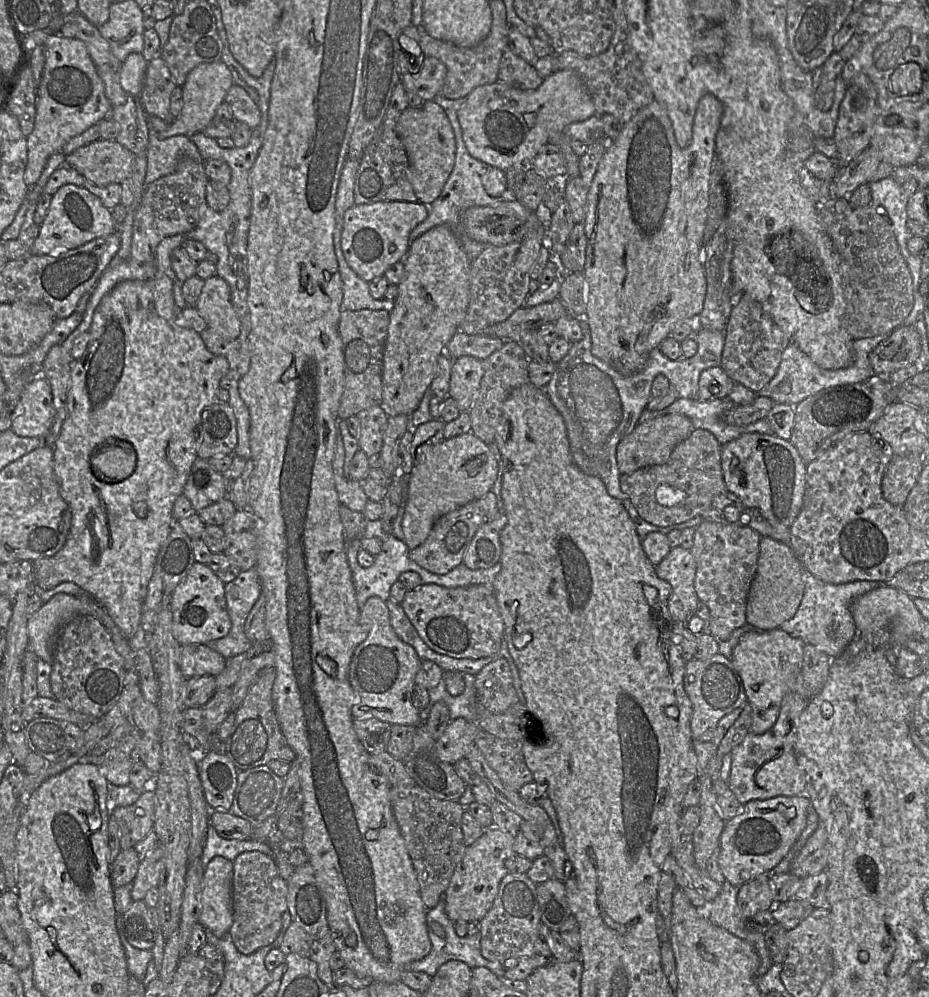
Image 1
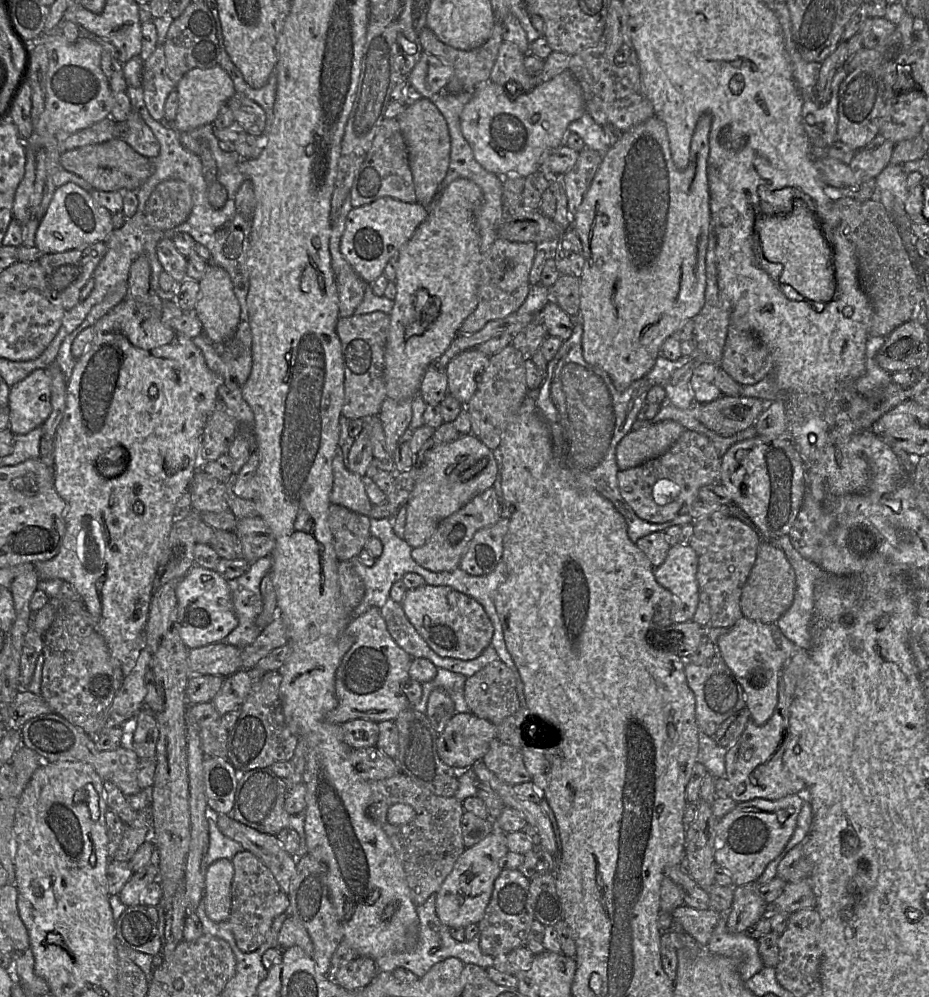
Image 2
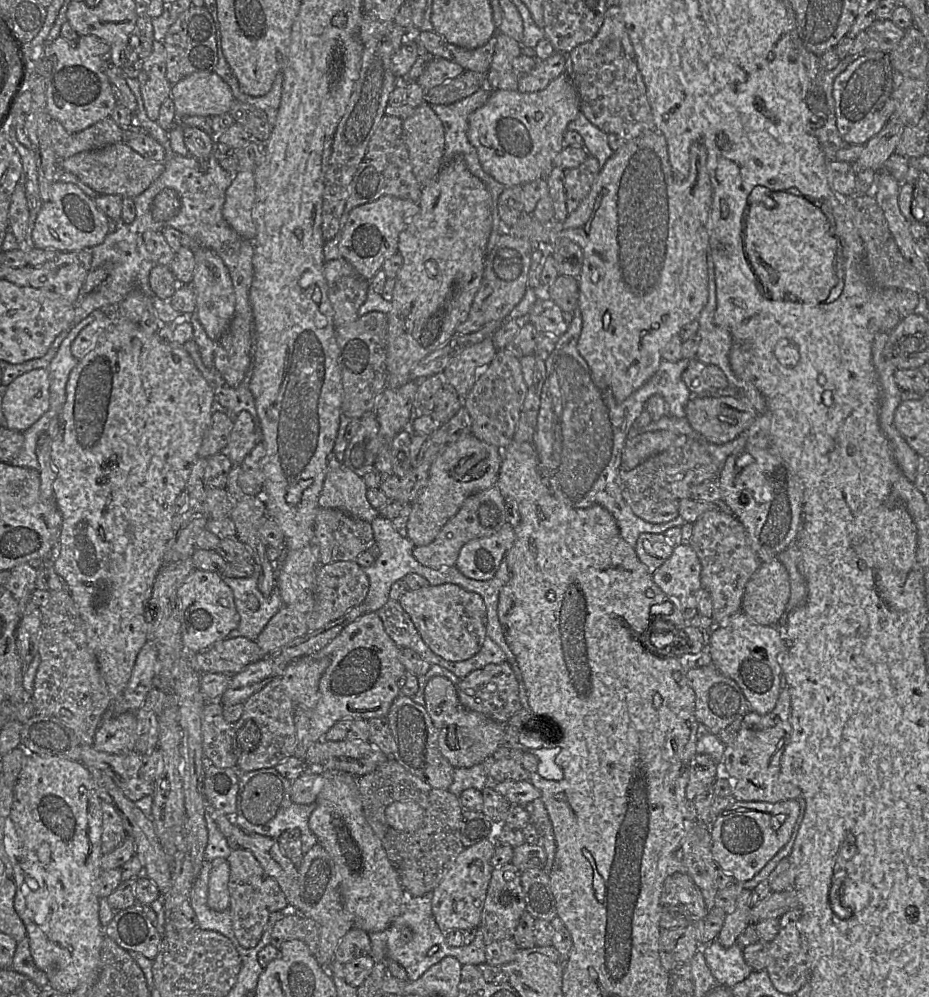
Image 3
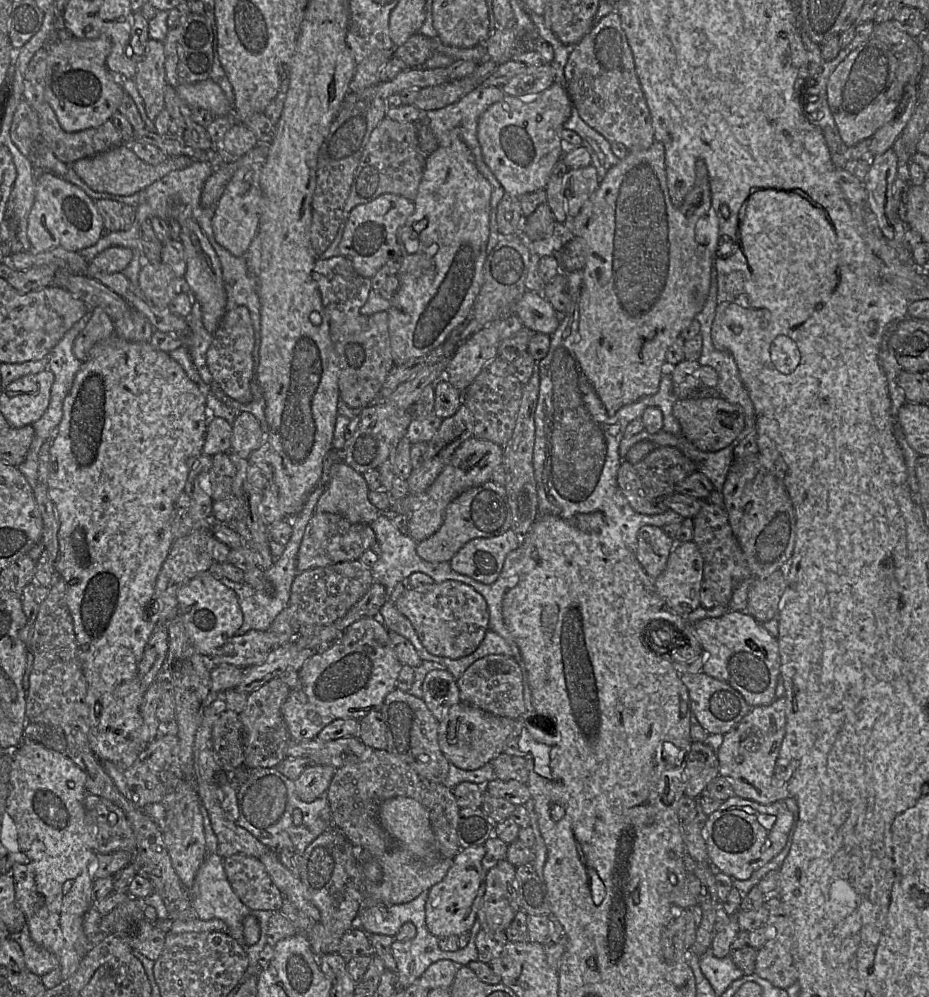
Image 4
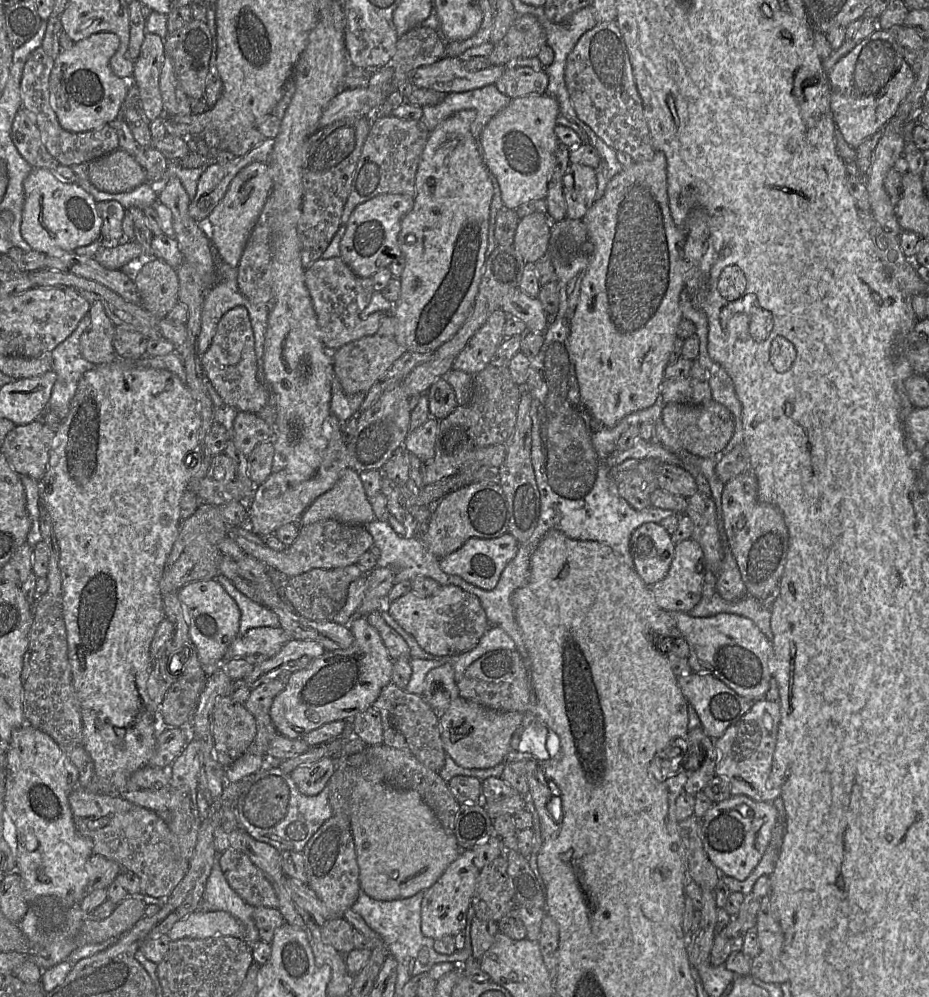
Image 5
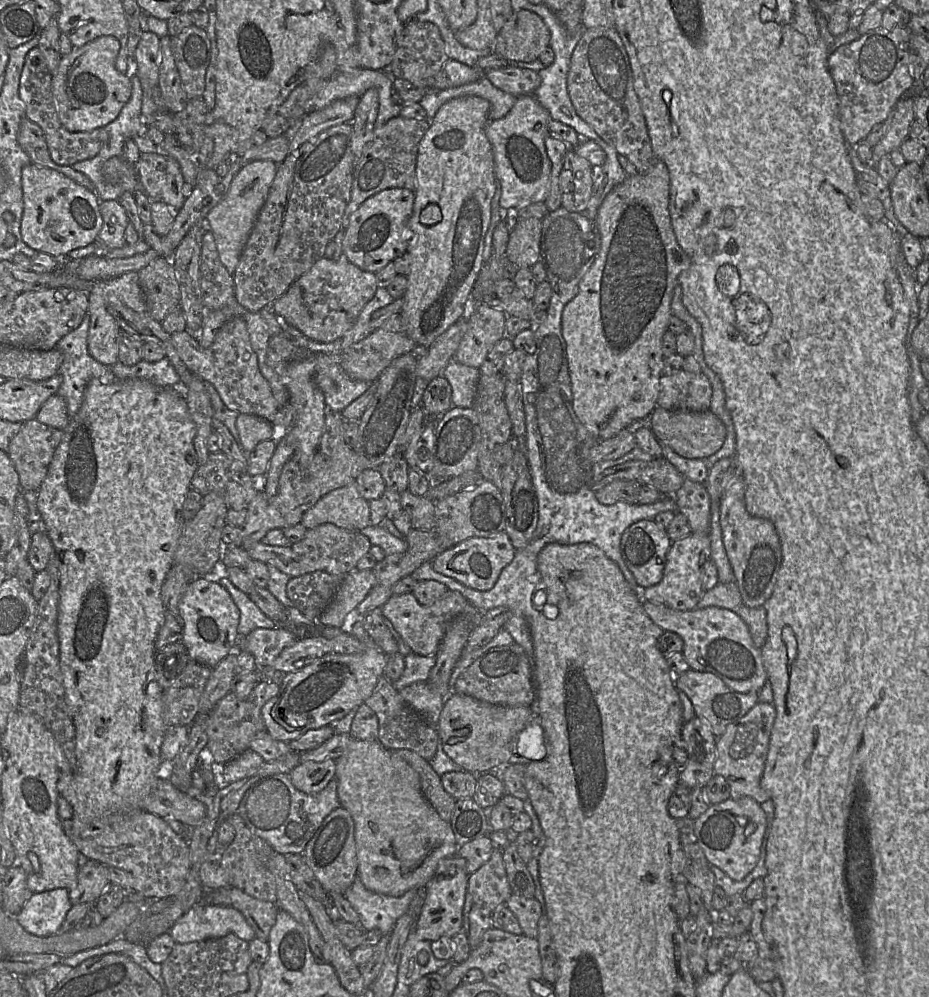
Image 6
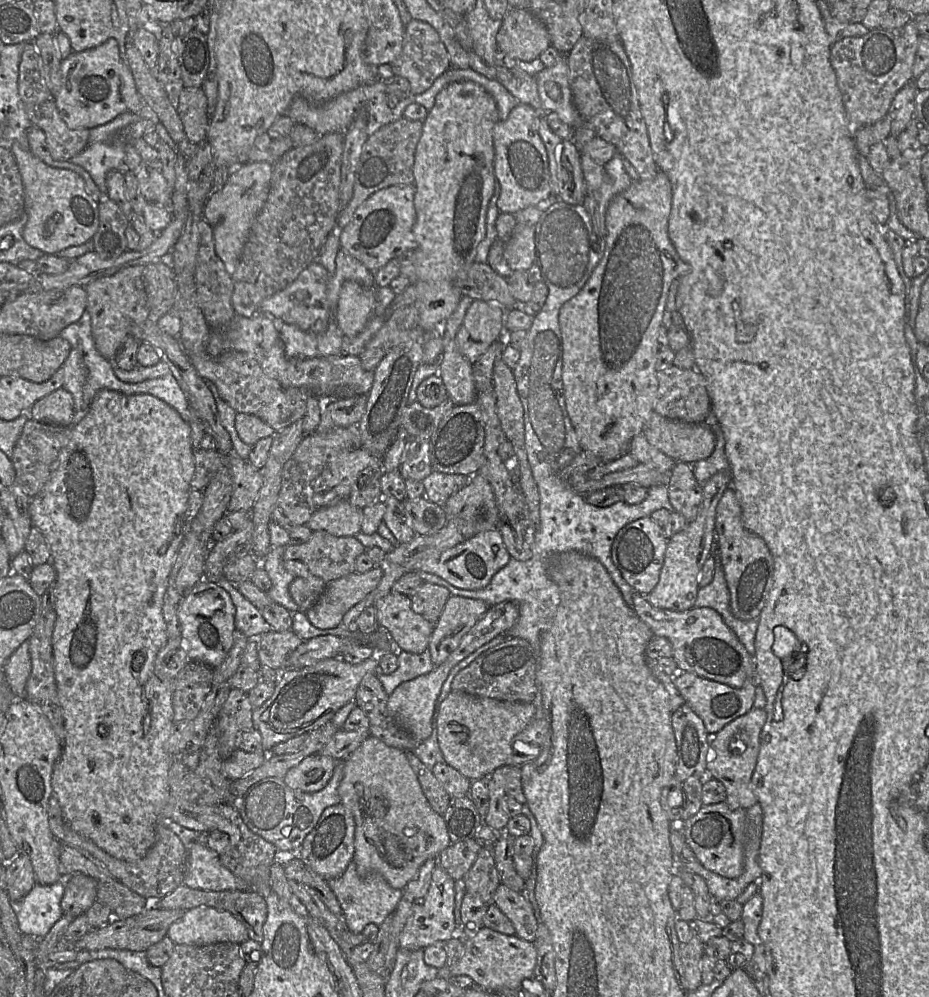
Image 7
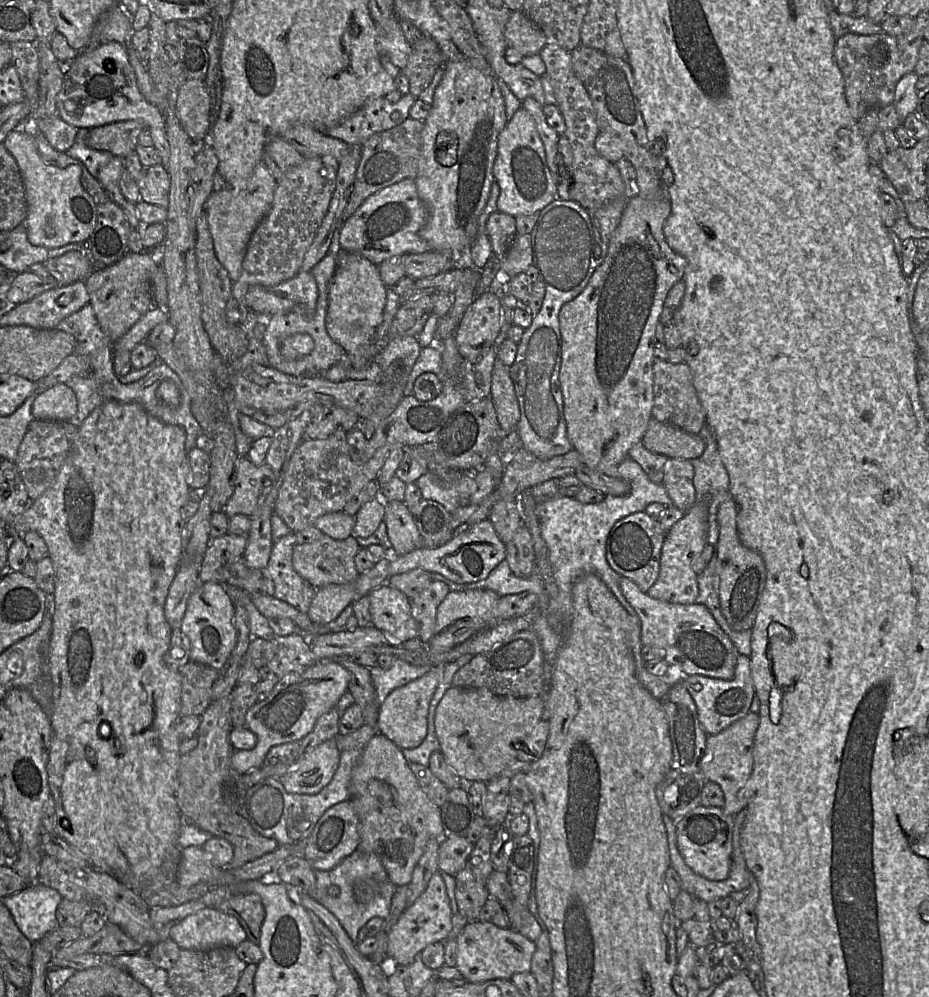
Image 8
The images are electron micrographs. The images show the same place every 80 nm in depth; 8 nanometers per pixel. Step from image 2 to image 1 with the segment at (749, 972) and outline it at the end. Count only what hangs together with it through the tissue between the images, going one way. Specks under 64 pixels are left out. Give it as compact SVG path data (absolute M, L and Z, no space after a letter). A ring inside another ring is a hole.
M727 880L721 885L722 889L719 895L712 901L706 901L705 905L701 907L702 914L712 924L726 929L731 934L745 940L754 947L760 959L757 977L761 976L773 964L764 934L747 929L746 920L741 917L737 907L739 887L733 886Z

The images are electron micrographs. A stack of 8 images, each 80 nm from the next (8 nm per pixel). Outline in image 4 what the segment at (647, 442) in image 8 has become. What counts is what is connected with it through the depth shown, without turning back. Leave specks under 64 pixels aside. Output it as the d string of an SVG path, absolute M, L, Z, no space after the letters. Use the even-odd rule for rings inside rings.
M721 397L677 400L672 413L680 424L681 435L703 452L717 452L728 447L745 427L745 415L742 408Z

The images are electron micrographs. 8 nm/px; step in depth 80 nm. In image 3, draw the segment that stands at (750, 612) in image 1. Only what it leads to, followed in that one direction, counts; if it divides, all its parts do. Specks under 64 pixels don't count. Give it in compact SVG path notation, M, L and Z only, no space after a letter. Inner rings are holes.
M779 559L760 563L746 584L742 611L756 623L776 625L786 613L790 591L789 573Z

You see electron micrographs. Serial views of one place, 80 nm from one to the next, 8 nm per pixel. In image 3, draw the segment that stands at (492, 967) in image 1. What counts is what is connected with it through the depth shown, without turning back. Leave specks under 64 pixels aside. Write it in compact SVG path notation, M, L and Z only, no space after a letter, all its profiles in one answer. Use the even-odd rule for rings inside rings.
M432 892L420 897L407 895L403 911L391 922L387 929L381 932L368 933L371 940L370 956L375 963L382 962L386 967L388 959L398 962L405 969L409 981L416 981L430 967L448 956L456 958L462 965L485 963L486 945L483 942L483 932L480 926L476 928L475 938L469 945L450 946L445 939L445 933L435 921L431 903ZM404 927L409 927L413 931L413 938L409 942L404 942L401 939L401 930Z

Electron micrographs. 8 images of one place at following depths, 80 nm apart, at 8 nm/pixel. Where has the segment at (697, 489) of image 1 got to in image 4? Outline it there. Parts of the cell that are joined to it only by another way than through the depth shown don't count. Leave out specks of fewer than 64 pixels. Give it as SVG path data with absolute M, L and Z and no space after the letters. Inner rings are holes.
M658 447L636 464L622 461L617 474L618 486L631 508L645 515L657 515L670 510L664 503L667 496L676 493L675 486L697 472L696 464L675 447Z

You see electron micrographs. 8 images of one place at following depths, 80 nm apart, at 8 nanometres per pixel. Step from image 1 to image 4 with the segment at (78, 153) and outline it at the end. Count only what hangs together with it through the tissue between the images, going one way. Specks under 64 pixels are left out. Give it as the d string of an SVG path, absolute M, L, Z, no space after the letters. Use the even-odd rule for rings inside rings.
M120 144L105 152L75 161L71 167L76 174L94 191L119 196L130 196L145 189L173 170L187 168L193 159L190 155L168 157L158 165L150 165L141 160L130 144Z

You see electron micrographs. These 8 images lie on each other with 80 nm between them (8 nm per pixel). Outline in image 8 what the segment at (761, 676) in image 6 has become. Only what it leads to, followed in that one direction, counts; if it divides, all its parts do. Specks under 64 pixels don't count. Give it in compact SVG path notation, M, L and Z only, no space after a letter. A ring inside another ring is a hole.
M621 578L619 585L640 620L642 644L660 648L664 652L663 659L672 670L683 675L704 675L723 680L734 677L739 654L705 605L674 604L654 599L628 578Z

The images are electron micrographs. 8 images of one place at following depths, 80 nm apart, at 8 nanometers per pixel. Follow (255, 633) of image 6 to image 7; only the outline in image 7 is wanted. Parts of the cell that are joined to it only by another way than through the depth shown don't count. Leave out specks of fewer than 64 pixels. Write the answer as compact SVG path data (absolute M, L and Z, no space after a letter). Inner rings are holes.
M292 629L266 632L259 635L256 641L261 665L280 672L286 669L289 655L303 642Z

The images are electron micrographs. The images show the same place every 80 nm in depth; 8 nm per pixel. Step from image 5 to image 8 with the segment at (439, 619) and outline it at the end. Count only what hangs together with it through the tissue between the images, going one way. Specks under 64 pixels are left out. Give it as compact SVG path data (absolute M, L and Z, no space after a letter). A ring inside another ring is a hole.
M384 583L368 594L372 626L404 643L418 640L419 625L411 614L411 601Z

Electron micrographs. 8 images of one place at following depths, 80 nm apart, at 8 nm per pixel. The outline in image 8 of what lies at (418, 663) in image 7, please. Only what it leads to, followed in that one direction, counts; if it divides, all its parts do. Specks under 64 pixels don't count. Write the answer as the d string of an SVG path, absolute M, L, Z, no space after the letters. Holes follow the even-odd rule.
M395 658L388 669L377 665L370 668L378 703L381 705L394 689L422 677L430 671L431 667L429 664L412 665L402 659Z

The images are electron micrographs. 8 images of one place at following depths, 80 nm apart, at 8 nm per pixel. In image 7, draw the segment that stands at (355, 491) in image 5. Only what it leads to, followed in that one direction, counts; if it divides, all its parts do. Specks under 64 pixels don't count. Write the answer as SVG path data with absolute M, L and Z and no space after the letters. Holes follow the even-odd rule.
M343 499L314 512L305 525L312 531L323 530L337 537L355 536L361 530L362 519L362 509Z

